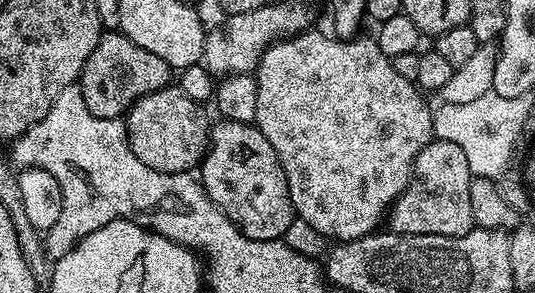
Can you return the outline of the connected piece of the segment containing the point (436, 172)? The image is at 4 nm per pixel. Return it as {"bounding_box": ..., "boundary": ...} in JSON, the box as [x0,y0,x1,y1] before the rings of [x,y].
{"bounding_box":[388,140,476,236],"boundary":[[[431,140],[420,154],[416,154],[414,169],[405,190],[388,209],[388,224],[393,231],[412,234],[436,234],[437,236],[463,236],[476,227],[472,218],[472,194],[470,193],[470,167],[464,150],[456,142]]]}

